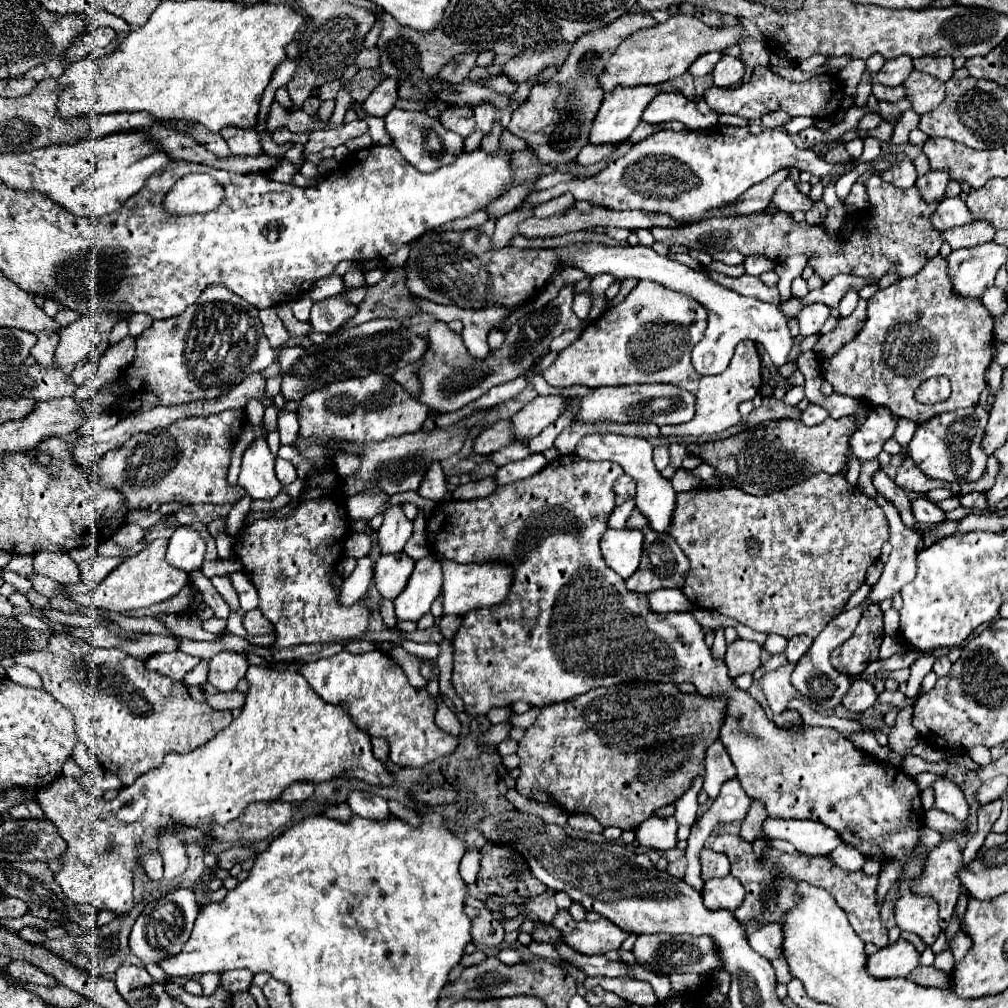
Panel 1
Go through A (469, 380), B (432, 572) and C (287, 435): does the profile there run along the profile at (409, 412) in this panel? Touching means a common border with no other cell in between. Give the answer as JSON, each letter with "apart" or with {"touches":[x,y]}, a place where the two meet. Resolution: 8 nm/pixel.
{"A":{"touches":[425,404]},"B":"apart","C":{"touches":[299,427]}}

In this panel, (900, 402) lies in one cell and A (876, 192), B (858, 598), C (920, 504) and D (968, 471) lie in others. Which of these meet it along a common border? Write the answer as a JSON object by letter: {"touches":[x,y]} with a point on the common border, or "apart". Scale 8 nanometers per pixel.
{"A":{"touches":[922,268]},"B":"apart","C":"apart","D":{"touches":[948,411]}}

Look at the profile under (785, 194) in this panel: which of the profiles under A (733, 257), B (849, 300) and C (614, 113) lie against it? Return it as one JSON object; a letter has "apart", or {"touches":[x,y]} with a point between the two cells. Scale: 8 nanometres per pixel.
{"A":"apart","B":"apart","C":"apart"}

